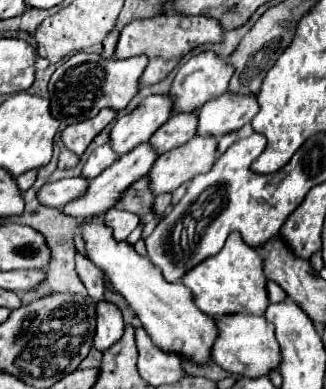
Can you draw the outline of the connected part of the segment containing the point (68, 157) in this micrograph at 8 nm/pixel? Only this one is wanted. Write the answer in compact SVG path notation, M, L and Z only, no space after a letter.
M63 149L61 155L59 155L59 163L57 163L57 167L59 167L59 169L71 169L71 167L75 167L77 163L79 163L79 157L77 157L75 153Z

